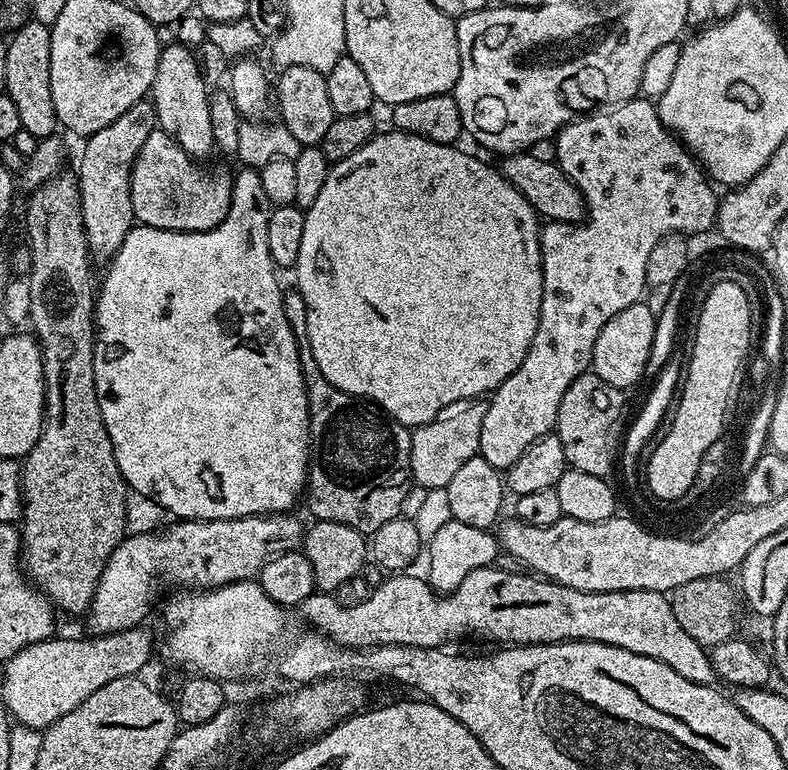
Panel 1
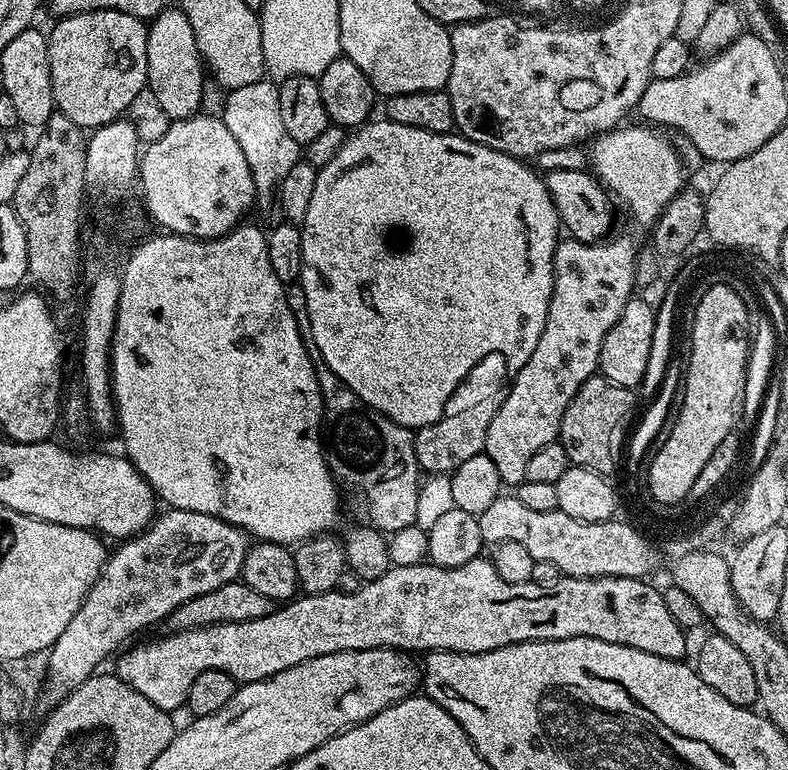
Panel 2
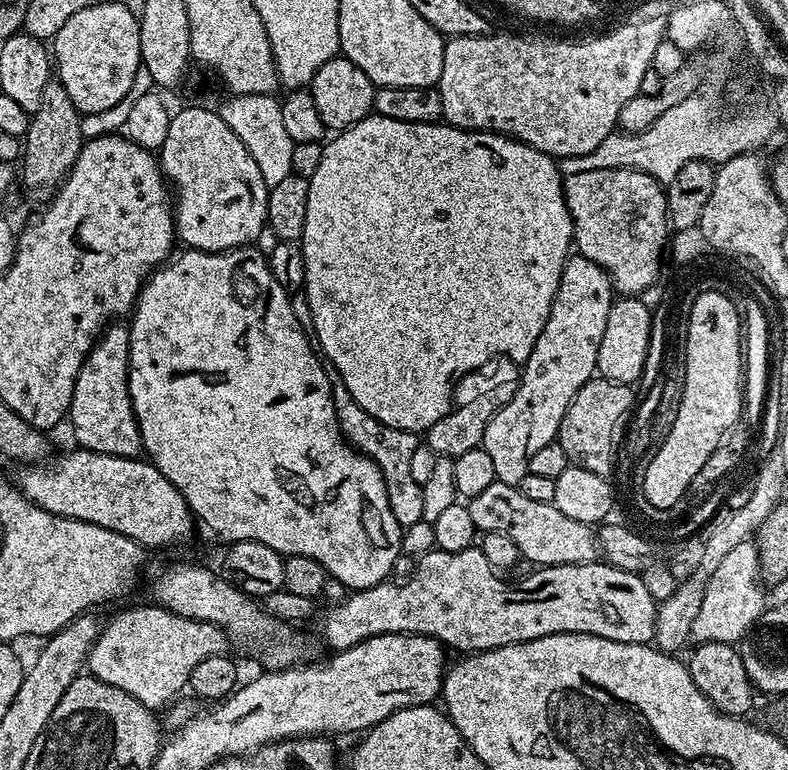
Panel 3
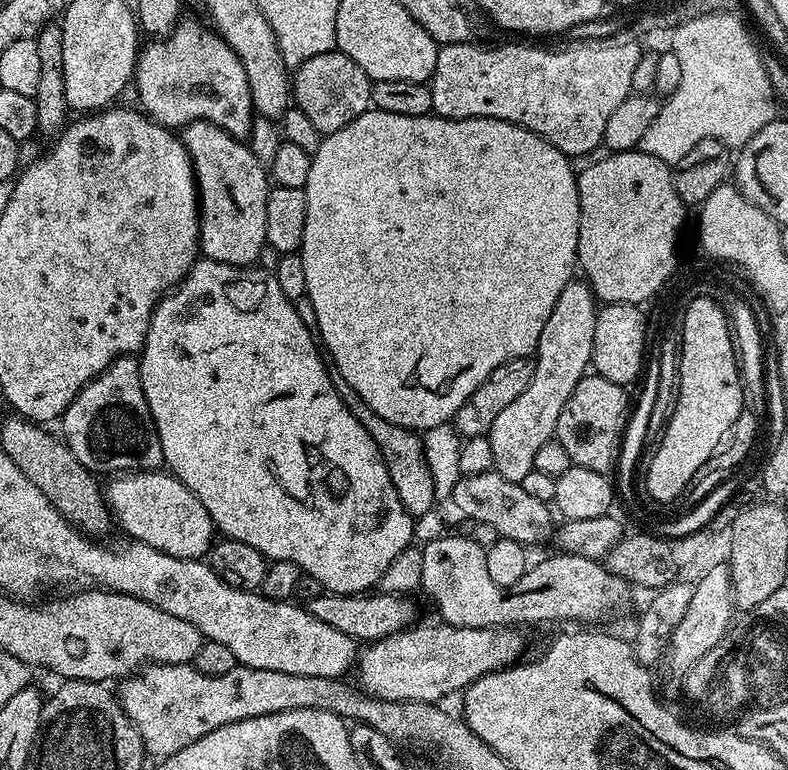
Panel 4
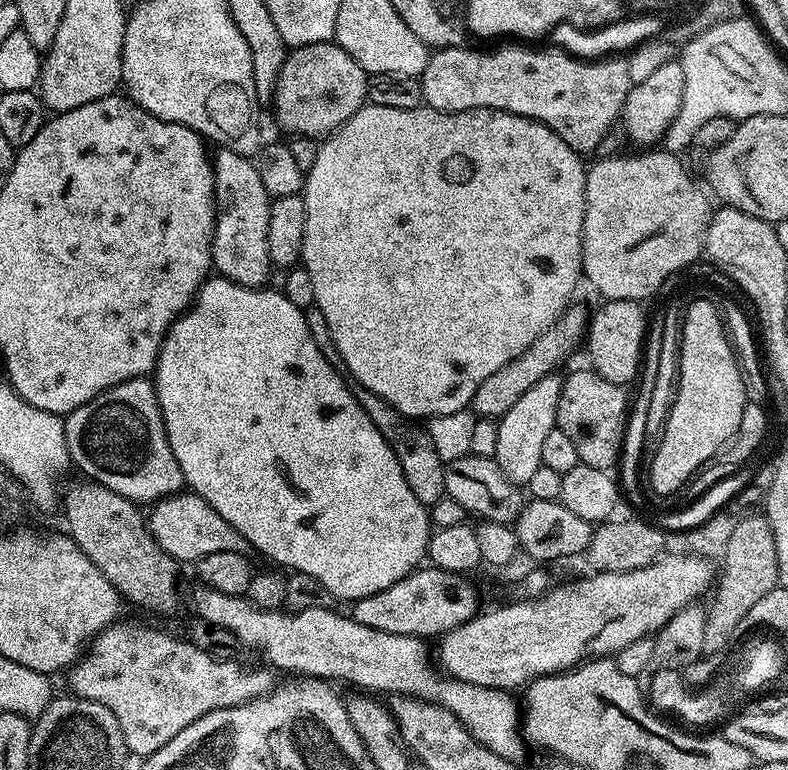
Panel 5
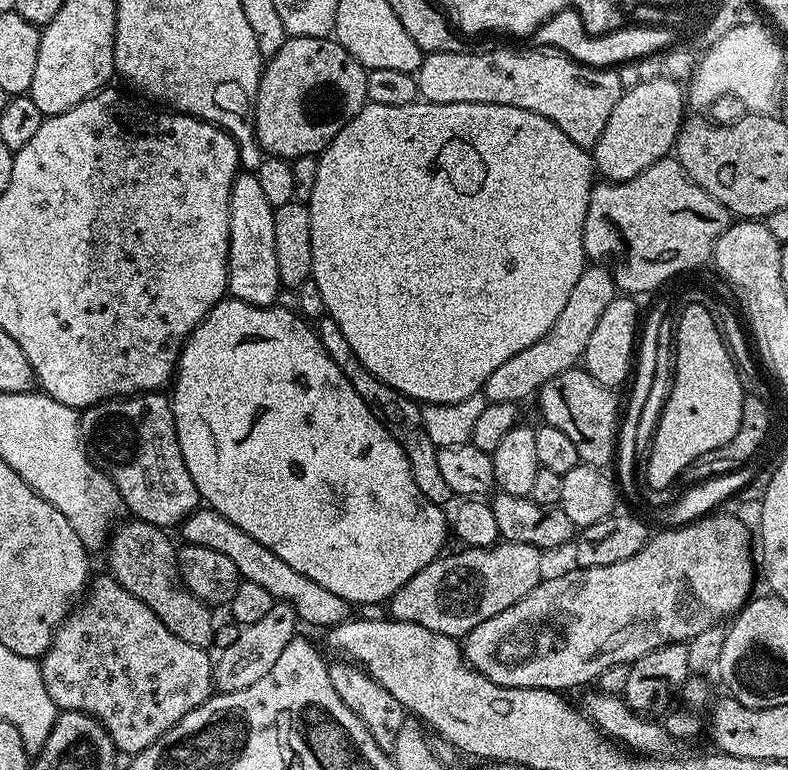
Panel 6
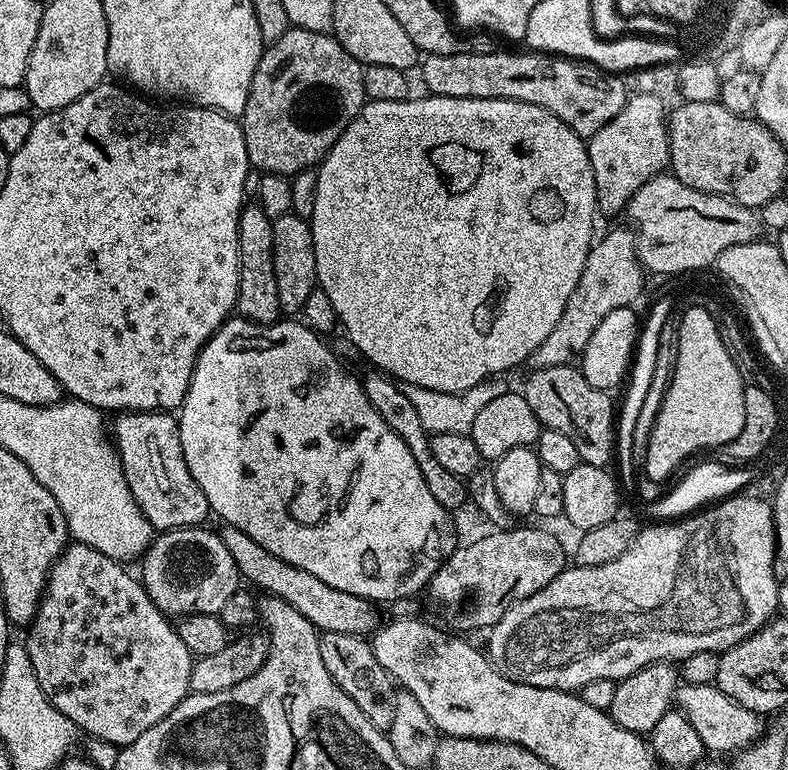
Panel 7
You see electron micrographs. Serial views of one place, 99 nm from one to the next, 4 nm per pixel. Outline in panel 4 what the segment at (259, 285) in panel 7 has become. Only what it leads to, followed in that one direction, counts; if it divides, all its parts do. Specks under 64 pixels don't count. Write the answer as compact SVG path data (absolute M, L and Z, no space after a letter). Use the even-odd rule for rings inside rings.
M192 120L185 124L182 139L192 159L200 201L199 251L214 262L233 264L239 268L255 265L259 251L266 245L266 198L270 191L270 176L265 165L243 139L205 120Z

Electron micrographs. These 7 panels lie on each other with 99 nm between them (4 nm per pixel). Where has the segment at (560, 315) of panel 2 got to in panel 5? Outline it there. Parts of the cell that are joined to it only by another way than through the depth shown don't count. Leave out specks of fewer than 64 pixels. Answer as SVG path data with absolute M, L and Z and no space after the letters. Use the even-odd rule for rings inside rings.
M553 374L542 378L506 414L498 420L498 450L495 454L495 462L506 474L506 478L511 480L513 485L526 486L530 482L534 470L542 464L542 446L546 443L546 434L556 427L556 411L558 410L558 394L562 392L563 379L559 375Z

